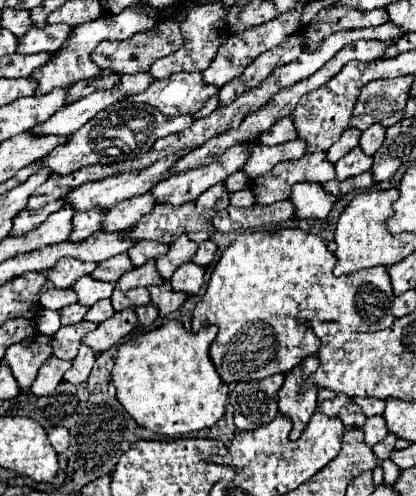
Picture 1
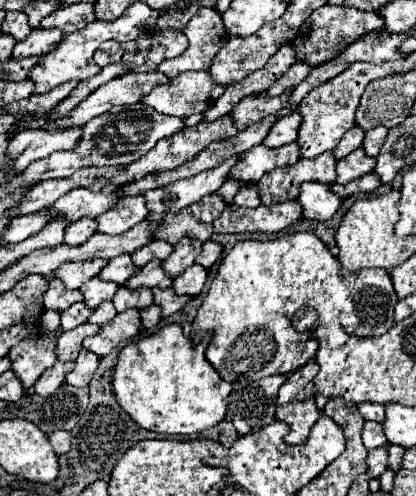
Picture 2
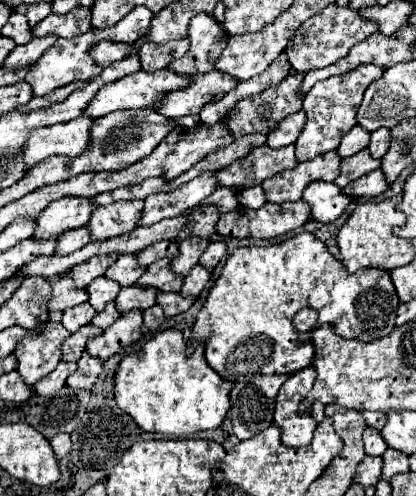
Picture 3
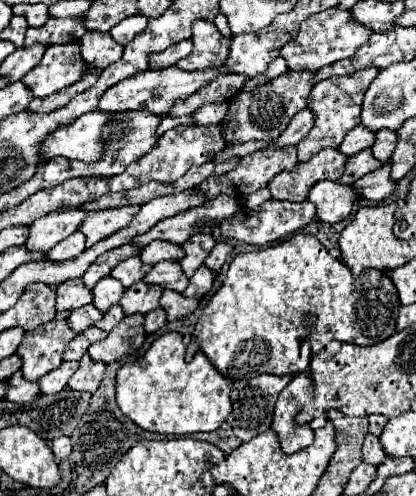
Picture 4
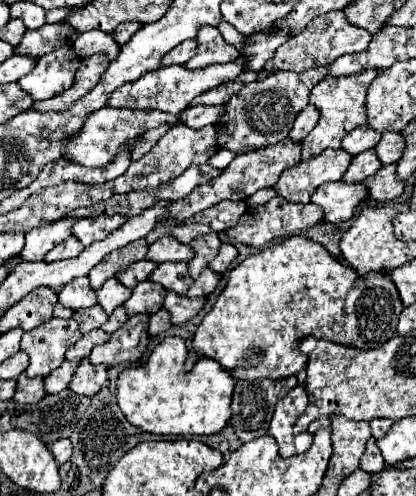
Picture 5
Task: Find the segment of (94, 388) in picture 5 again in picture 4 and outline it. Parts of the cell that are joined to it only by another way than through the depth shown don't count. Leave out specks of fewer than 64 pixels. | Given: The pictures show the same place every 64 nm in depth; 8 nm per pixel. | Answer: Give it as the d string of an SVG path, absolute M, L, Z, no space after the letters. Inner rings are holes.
M84 354L78 370L68 380L68 386L74 390L80 390L80 392L94 392L100 386L104 368L106 368L104 362L92 362L92 358L88 354Z

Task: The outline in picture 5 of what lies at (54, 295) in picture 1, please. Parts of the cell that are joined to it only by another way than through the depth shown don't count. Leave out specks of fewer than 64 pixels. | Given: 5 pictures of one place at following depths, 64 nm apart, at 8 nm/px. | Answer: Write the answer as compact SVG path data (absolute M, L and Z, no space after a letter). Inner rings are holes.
M76 278L60 290L58 302L64 304L66 308L72 308L72 310L90 308L96 304L96 292L90 288L86 278Z

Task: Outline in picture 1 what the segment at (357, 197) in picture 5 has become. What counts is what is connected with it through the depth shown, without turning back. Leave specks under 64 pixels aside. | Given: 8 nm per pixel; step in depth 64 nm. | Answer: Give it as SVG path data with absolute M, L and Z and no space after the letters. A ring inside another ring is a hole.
M302 182L292 186L290 202L296 208L296 218L326 218L336 202L336 196L324 192L320 184Z

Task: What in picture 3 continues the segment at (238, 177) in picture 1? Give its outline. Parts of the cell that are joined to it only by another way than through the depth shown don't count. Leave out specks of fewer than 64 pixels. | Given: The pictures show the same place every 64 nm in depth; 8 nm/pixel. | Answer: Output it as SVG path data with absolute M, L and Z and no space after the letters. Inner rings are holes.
M218 188L210 194L208 198L208 204L216 204L220 208L220 212L230 212L232 208L238 206L238 200L236 200L236 192L232 192L230 188Z

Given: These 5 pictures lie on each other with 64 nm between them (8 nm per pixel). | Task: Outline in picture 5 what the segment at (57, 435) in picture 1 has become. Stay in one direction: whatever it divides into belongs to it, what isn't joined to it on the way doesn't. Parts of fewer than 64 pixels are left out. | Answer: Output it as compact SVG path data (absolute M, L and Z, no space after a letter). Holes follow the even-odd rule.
M68 438L64 440L56 440L56 444L50 446L54 458L58 460L58 464L64 464L66 460L70 460L70 454L72 454L72 442Z

